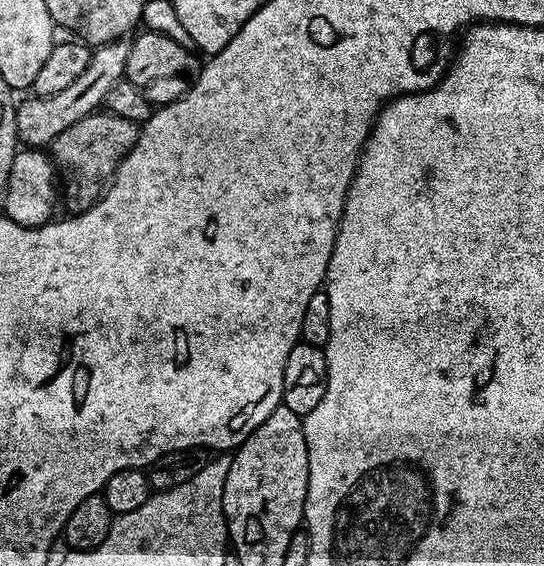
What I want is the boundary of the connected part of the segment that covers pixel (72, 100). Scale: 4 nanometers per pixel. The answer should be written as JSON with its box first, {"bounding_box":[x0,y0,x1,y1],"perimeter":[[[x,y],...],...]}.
{"bounding_box":[16,41,129,149],"perimeter":[[[124,41],[99,44],[90,57],[90,65],[82,77],[75,81],[62,93],[54,93],[47,99],[41,95],[28,97],[16,109],[16,138],[25,148],[44,149],[52,144],[54,137],[62,133],[62,129],[70,129],[74,121],[82,121],[82,117],[92,114],[107,100],[110,89],[114,89],[124,79],[124,70],[128,60],[129,44]]]}

